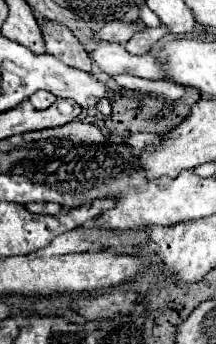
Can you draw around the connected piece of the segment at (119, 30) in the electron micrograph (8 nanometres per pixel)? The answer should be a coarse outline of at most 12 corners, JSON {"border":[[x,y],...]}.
{"border":[[143,22],[105,24],[95,32],[97,42],[125,44]]}

